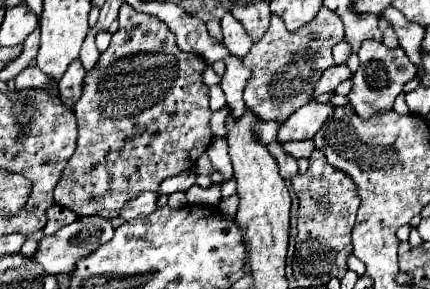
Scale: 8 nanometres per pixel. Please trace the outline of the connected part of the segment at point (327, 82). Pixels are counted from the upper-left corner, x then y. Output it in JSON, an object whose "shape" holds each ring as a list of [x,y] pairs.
{"shape":[[[340,64],[340,66],[332,66],[328,70],[324,70],[320,82],[316,84],[316,90],[312,94],[312,100],[316,100],[320,94],[326,94],[326,92],[334,92],[338,88],[338,84],[342,84],[344,80],[348,80],[352,76],[350,68],[346,64]]]}

